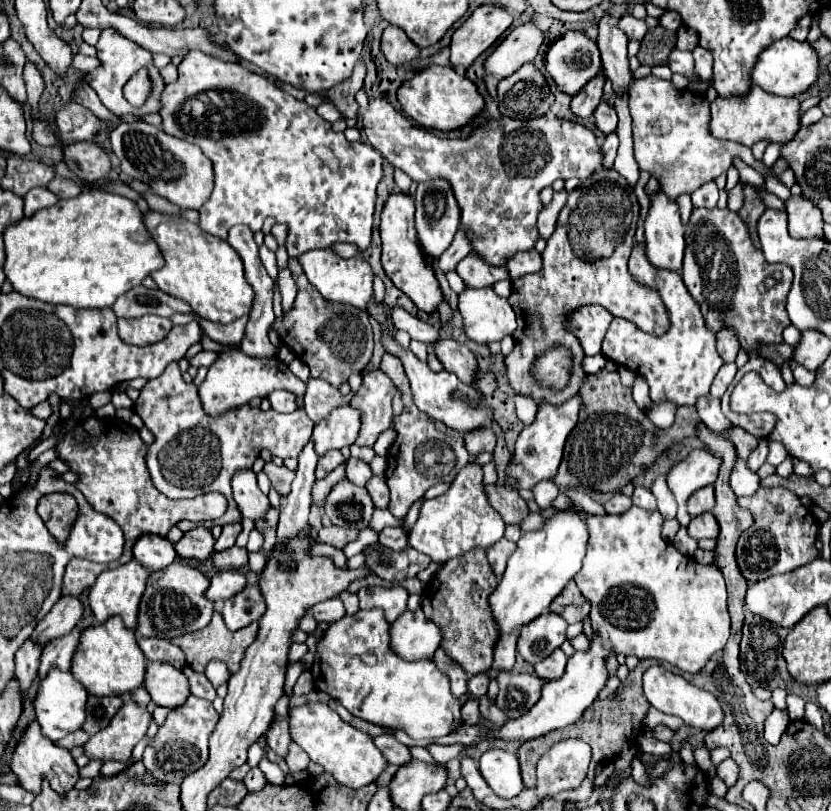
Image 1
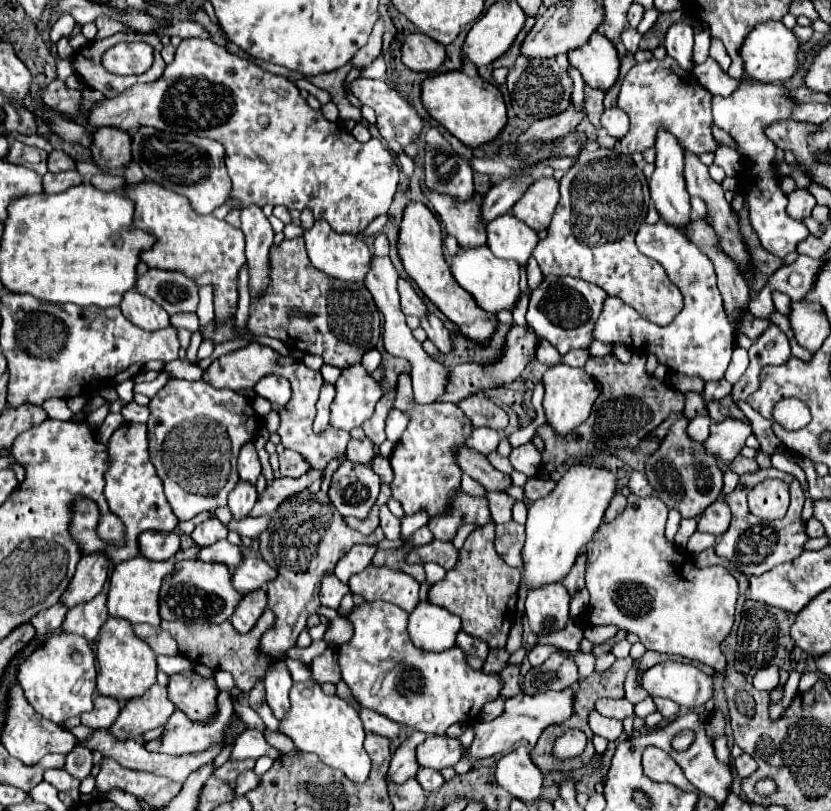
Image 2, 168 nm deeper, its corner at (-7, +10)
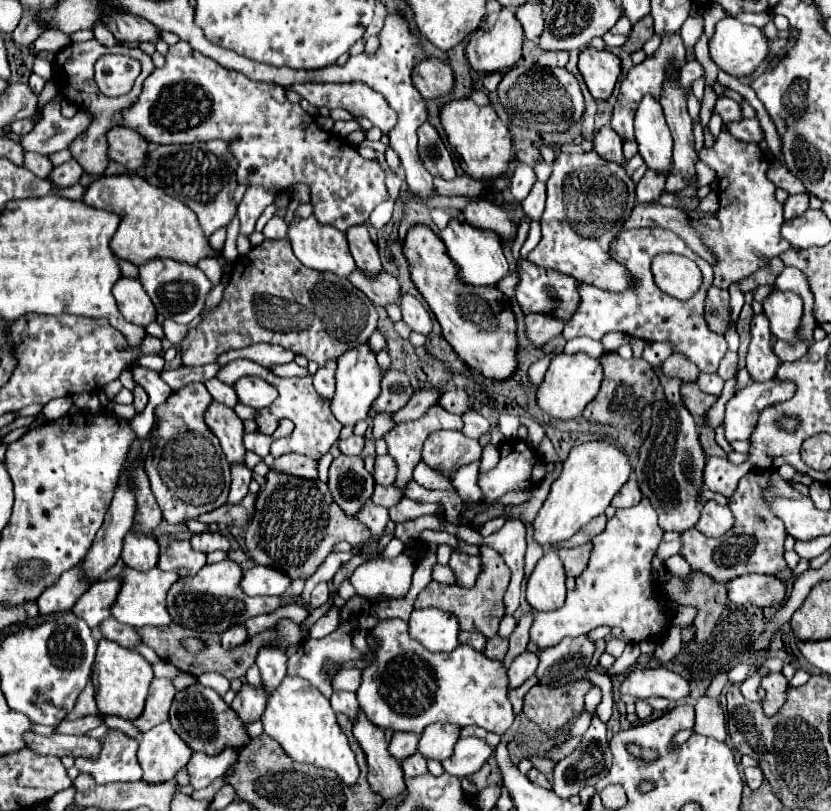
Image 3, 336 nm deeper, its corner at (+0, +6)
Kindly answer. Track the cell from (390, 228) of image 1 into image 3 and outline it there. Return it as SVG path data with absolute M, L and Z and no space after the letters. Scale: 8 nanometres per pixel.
M419 223L407 231L403 243L405 259L411 267L411 281L429 303L443 327L445 339L455 353L477 373L493 379L507 379L515 373L515 319L503 295L495 287L471 287L455 279L455 265L445 253L445 245L427 225Z

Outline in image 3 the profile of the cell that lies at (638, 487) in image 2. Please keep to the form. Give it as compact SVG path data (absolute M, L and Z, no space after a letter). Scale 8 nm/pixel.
M629 479L621 489L619 489L619 493L615 495L615 499L613 499L613 507L633 507L633 505L637 505L641 501L641 491L639 491L639 487L637 487L637 483L633 481L633 479Z

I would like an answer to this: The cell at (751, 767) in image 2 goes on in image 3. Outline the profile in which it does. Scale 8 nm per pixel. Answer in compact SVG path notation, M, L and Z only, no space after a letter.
M745 767L743 775L745 775L745 783L751 789L757 789L761 785L761 781L763 781L763 775L761 775L761 769L759 767Z

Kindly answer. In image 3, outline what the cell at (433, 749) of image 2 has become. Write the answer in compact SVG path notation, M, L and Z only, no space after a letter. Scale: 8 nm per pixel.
M433 723L425 727L423 737L419 741L419 753L425 759L435 759L435 761L449 759L459 739L459 731L461 729L457 725L443 725L443 723Z

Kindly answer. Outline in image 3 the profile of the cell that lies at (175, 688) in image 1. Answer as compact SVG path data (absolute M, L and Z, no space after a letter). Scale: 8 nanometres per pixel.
M193 683L181 691L177 691L171 711L169 711L169 721L175 729L175 733L193 749L193 751L203 751L209 755L215 755L223 751L225 747L243 747L249 743L249 735L245 727L241 725L241 719L237 713L221 699L221 695L205 687L201 683Z

